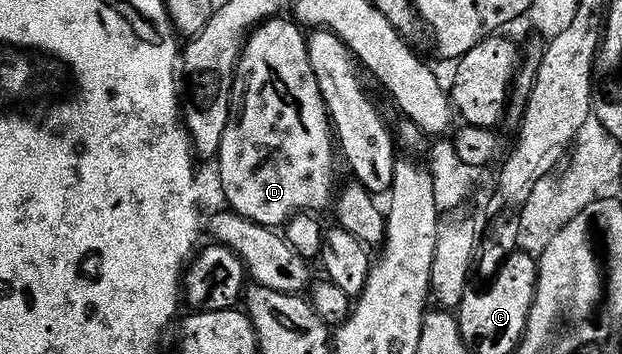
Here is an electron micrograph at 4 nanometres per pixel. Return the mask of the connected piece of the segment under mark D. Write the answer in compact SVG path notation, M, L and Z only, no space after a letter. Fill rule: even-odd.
M282 17L263 19L246 36L230 85L228 125L224 125L224 137L220 137L216 156L216 174L223 189L225 206L252 222L273 229L287 224L298 212L321 213L325 207L327 210L336 194L336 140L316 85L316 73L312 73L308 61L306 35L295 23L290 19L282 20Z

